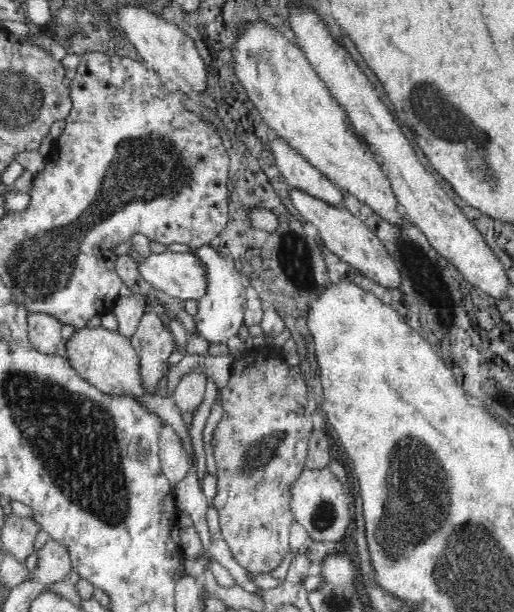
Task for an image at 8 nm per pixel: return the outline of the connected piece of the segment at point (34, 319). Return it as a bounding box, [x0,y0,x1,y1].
[26,312,62,354]

